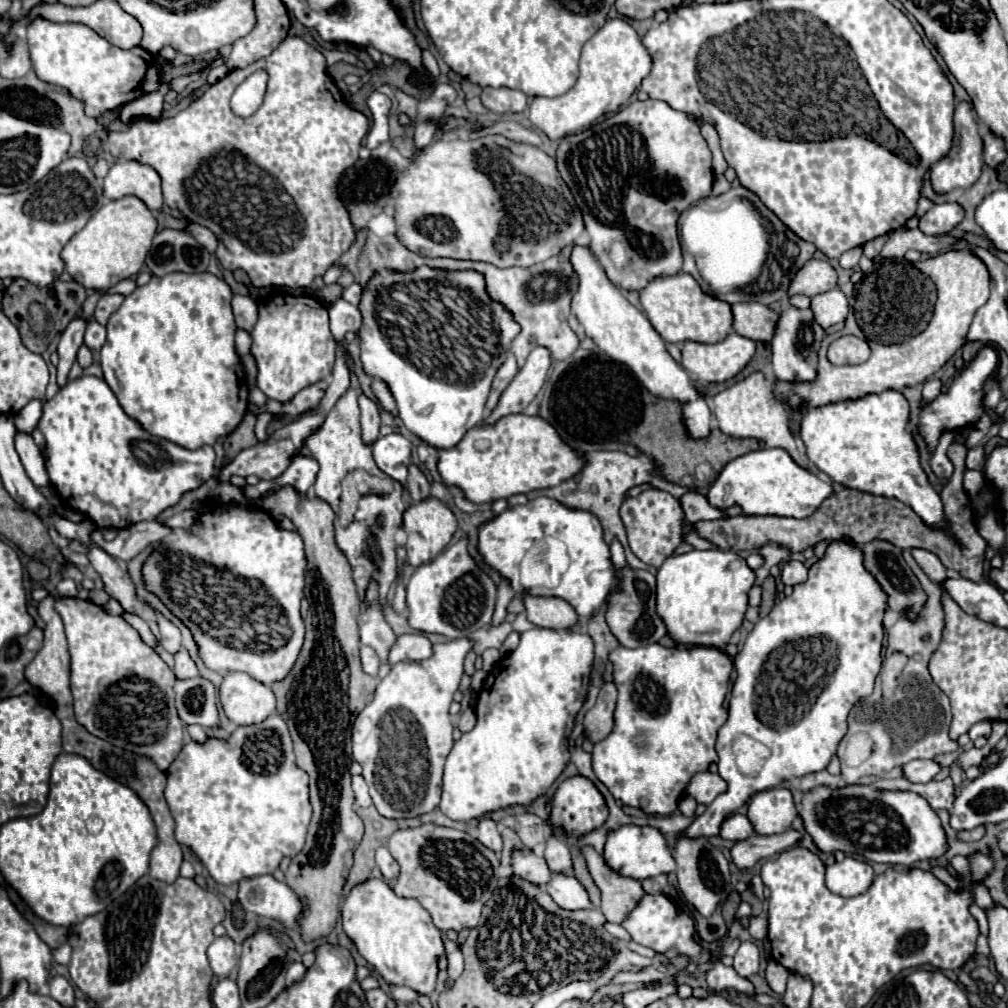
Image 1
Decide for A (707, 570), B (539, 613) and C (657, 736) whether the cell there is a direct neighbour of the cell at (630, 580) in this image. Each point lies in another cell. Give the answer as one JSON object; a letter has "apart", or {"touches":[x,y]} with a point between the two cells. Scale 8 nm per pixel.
{"A":{"touches":[654,607]},"B":"apart","C":{"touches":[638,647]}}

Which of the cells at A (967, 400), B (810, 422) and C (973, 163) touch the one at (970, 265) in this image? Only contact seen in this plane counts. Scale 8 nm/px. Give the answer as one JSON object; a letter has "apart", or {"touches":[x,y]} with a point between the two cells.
{"A":{"touches":[977,352]},"B":{"touches":[855,398]},"C":"apart"}

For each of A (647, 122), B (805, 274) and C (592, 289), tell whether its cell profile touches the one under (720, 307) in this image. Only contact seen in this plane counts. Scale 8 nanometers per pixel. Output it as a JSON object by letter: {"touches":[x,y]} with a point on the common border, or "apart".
{"A":{"touches":[659,277]},"B":"apart","C":{"touches":[652,325]}}

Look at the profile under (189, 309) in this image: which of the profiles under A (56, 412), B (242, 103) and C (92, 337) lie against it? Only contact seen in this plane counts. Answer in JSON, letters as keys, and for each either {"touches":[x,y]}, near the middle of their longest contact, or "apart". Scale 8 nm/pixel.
{"A":{"touches":[143,427]},"B":"apart","C":{"touches":[105,339]}}

